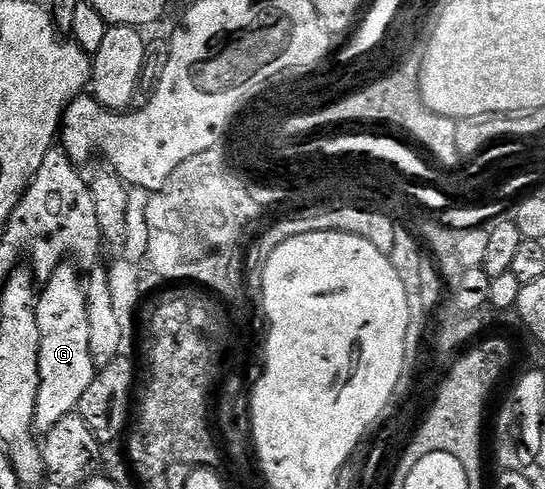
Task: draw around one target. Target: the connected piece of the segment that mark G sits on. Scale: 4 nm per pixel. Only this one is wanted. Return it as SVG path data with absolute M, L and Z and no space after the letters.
M71 263L59 265L37 293L35 310L41 331L41 351L34 426L39 431L51 429L53 423L61 423L61 419L78 410L81 395L89 391L89 383L93 383L97 372L93 355L89 355L87 291L78 271Z

